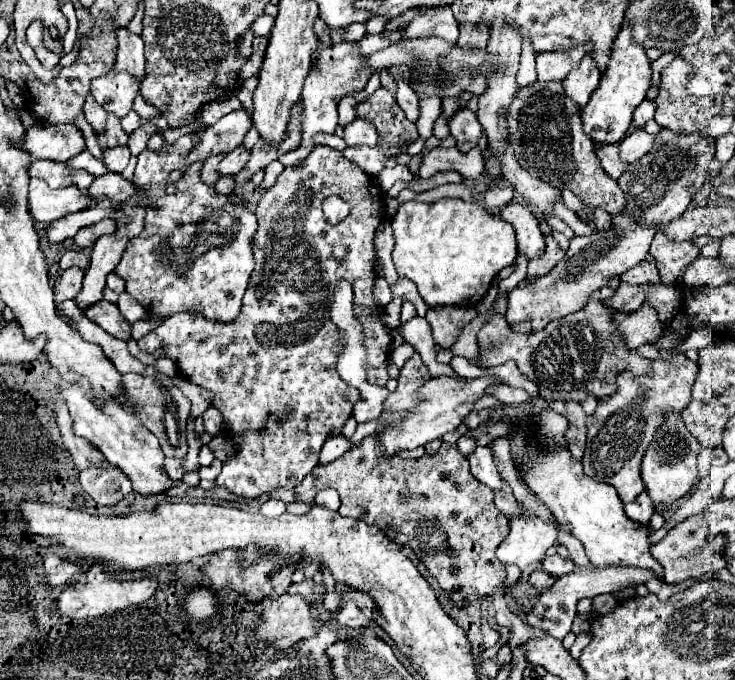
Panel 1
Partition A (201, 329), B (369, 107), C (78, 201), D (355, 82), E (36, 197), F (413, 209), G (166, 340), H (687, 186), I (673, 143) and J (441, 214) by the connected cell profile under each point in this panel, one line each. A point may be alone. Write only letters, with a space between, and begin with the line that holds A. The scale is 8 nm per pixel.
A G
B
C E
D
F J
H I

